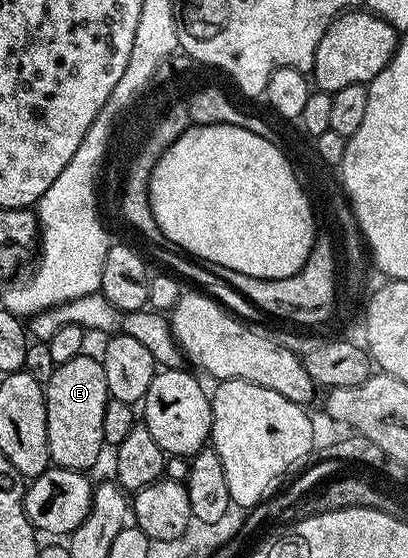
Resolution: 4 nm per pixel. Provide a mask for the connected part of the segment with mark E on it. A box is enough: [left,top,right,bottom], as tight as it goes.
[44,354,109,470]

